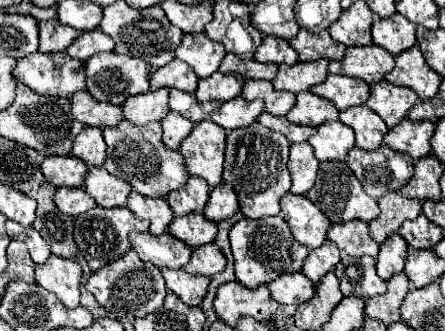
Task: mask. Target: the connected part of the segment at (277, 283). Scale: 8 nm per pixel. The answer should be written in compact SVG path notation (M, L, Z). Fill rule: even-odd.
M295 272L295 274L283 274L277 280L271 280L267 284L271 298L279 304L291 304L291 306L299 306L303 302L307 302L313 294L315 294L315 286L313 282L303 274L303 272Z

